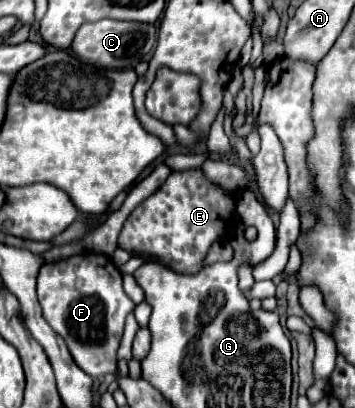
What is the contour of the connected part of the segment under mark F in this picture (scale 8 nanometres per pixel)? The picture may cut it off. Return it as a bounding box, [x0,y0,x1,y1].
[36,253,136,377]

